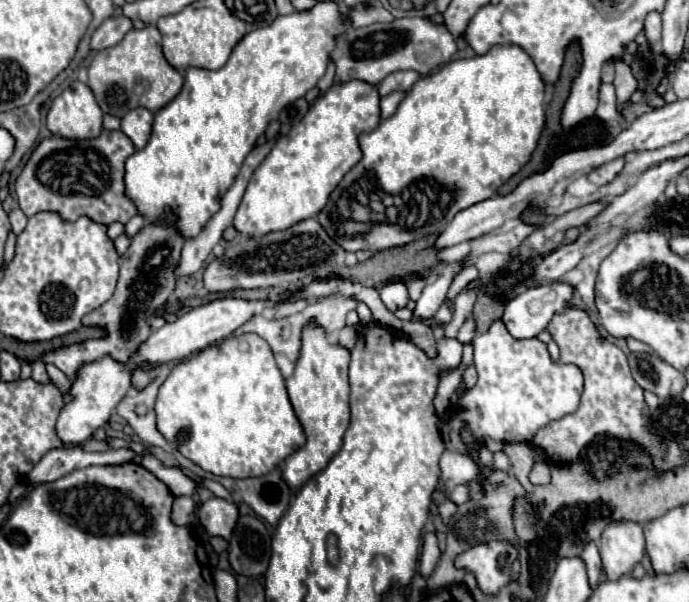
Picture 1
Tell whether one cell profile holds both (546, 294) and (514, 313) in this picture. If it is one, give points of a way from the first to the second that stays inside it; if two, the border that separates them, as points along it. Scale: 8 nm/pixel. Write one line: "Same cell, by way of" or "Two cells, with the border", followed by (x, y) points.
Same cell, by way of (532, 293)

